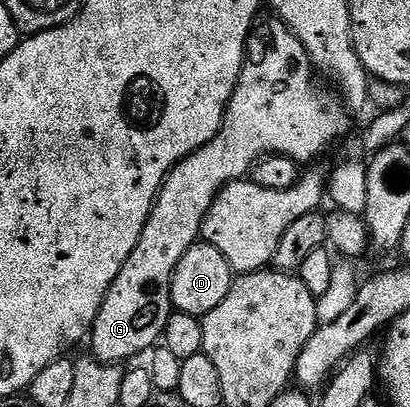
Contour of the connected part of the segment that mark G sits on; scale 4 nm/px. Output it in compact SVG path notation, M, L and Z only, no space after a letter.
M259 20L250 30L250 37L246 40L246 62L242 65L240 79L226 108L220 131L207 145L188 155L167 175L148 215L148 223L140 235L140 243L136 243L132 255L128 255L128 263L120 267L120 275L116 275L96 315L94 328L88 334L88 345L94 348L91 349L93 356L103 363L126 363L129 357L142 352L145 354L162 341L162 332L172 312L172 275L180 259L184 259L184 255L201 238L204 219L224 186L231 181L243 180L257 161L271 155L290 157L299 163L314 161L350 129L351 110L329 84L316 76L316 70L310 64L310 57L300 39L296 39L296 35L282 21L269 20Z

